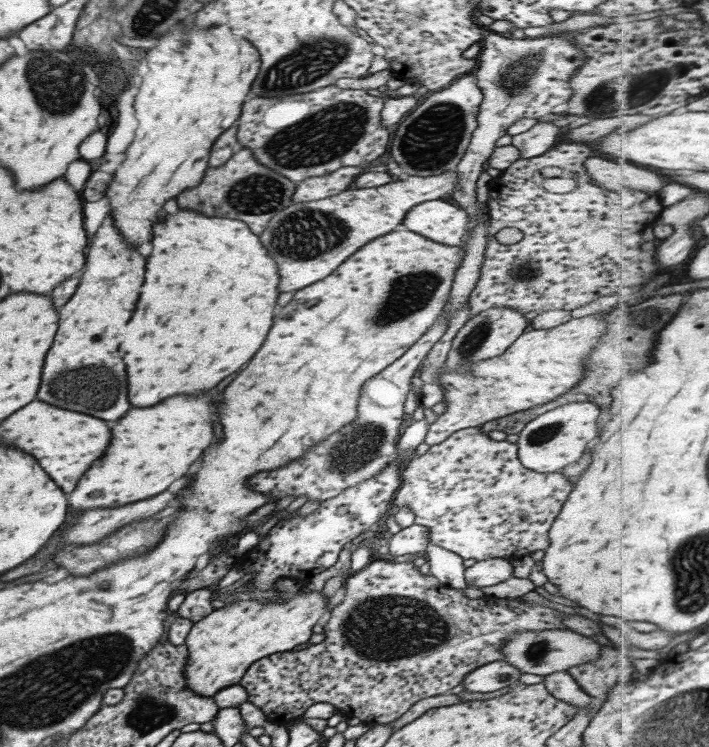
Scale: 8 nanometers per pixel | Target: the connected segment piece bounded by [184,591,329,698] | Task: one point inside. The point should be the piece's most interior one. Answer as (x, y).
(221, 646)

